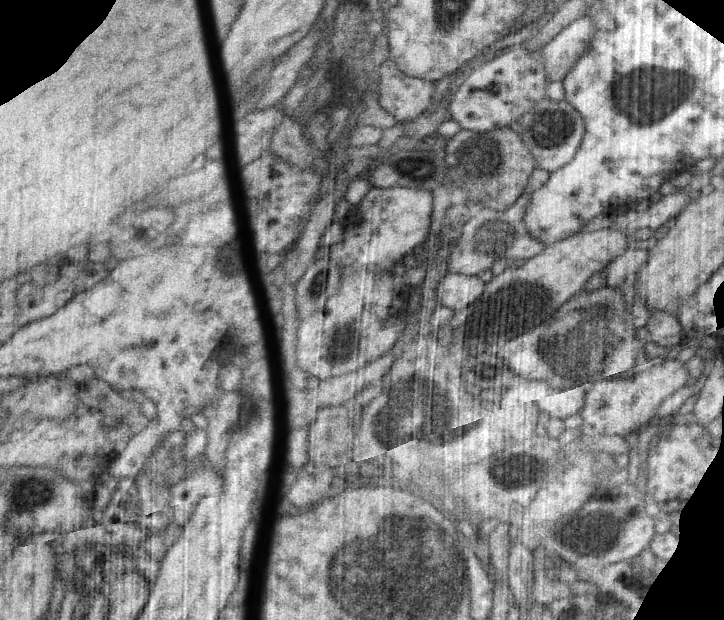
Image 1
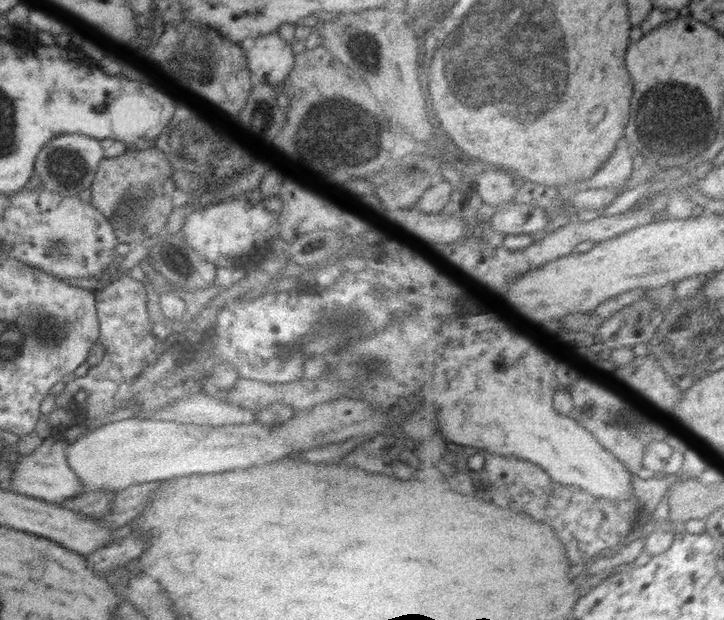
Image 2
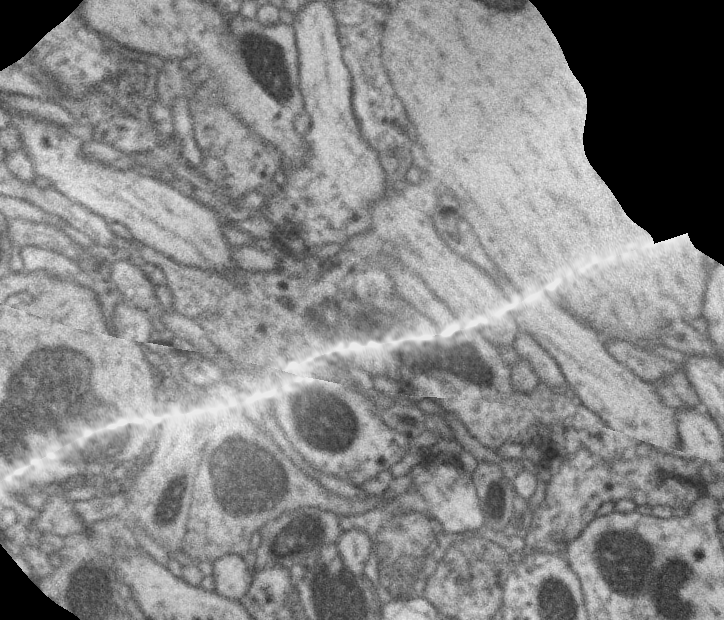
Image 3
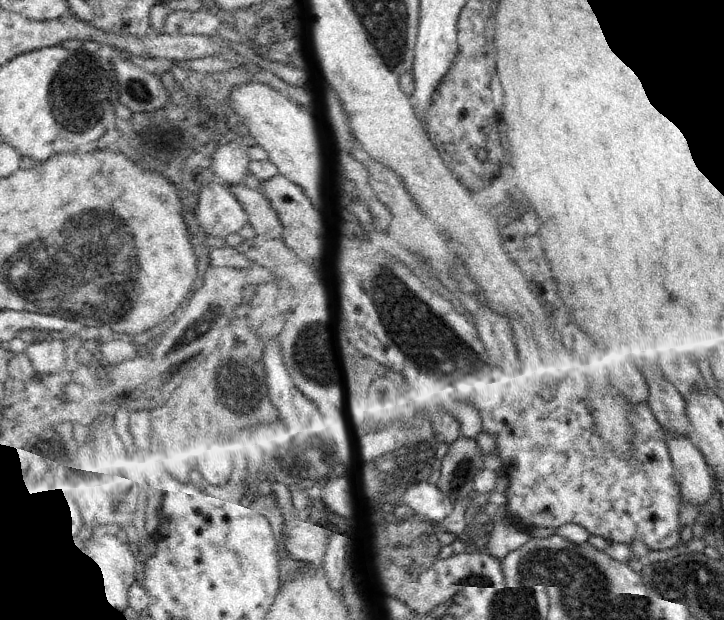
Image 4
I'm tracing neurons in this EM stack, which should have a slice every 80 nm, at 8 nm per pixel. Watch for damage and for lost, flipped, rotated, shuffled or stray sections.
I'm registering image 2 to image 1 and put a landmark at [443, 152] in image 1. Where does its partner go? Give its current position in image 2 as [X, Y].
[147, 239]

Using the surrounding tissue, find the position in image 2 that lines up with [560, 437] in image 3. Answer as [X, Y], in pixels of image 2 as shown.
[179, 364]

